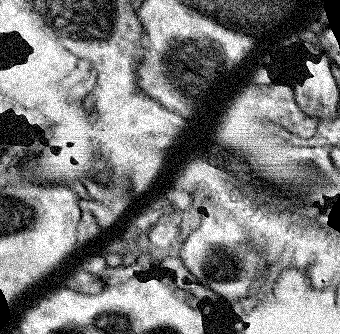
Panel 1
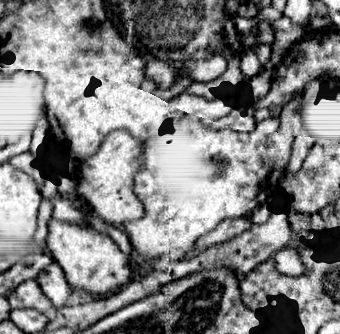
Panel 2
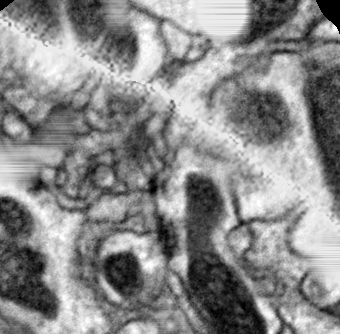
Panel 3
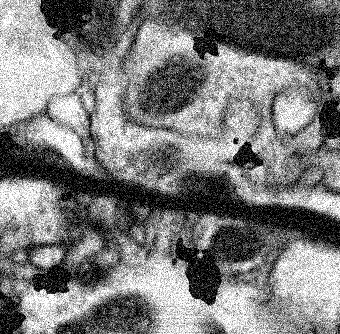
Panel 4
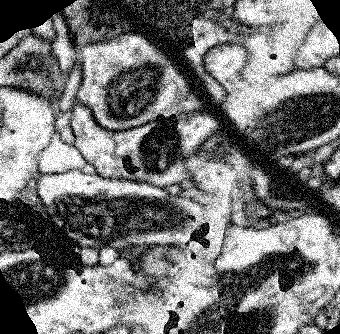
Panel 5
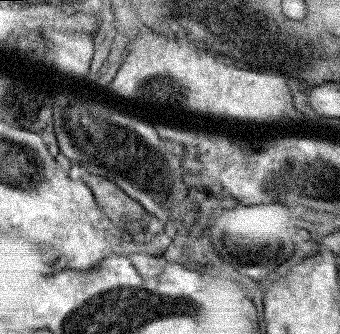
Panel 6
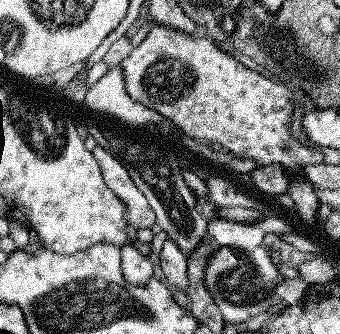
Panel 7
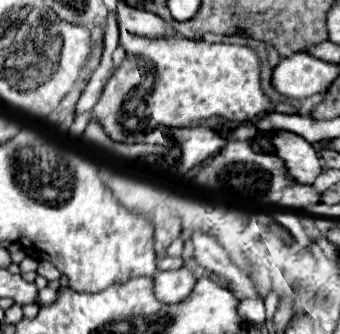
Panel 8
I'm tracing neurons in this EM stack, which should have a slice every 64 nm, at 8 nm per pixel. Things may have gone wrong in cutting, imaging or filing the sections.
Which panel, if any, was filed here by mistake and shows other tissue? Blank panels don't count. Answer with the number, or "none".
2

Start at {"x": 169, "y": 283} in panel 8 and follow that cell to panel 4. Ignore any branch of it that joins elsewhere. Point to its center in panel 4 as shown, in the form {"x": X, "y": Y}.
{"x": 132, "y": 253}

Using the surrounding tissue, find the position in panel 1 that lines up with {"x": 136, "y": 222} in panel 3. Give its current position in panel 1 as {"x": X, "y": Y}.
{"x": 187, "y": 221}

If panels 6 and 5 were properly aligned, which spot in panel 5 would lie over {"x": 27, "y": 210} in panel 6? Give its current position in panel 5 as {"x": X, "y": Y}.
{"x": 77, "y": 312}

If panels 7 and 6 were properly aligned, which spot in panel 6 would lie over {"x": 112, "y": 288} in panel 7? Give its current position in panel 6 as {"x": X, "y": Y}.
{"x": 135, "y": 294}

